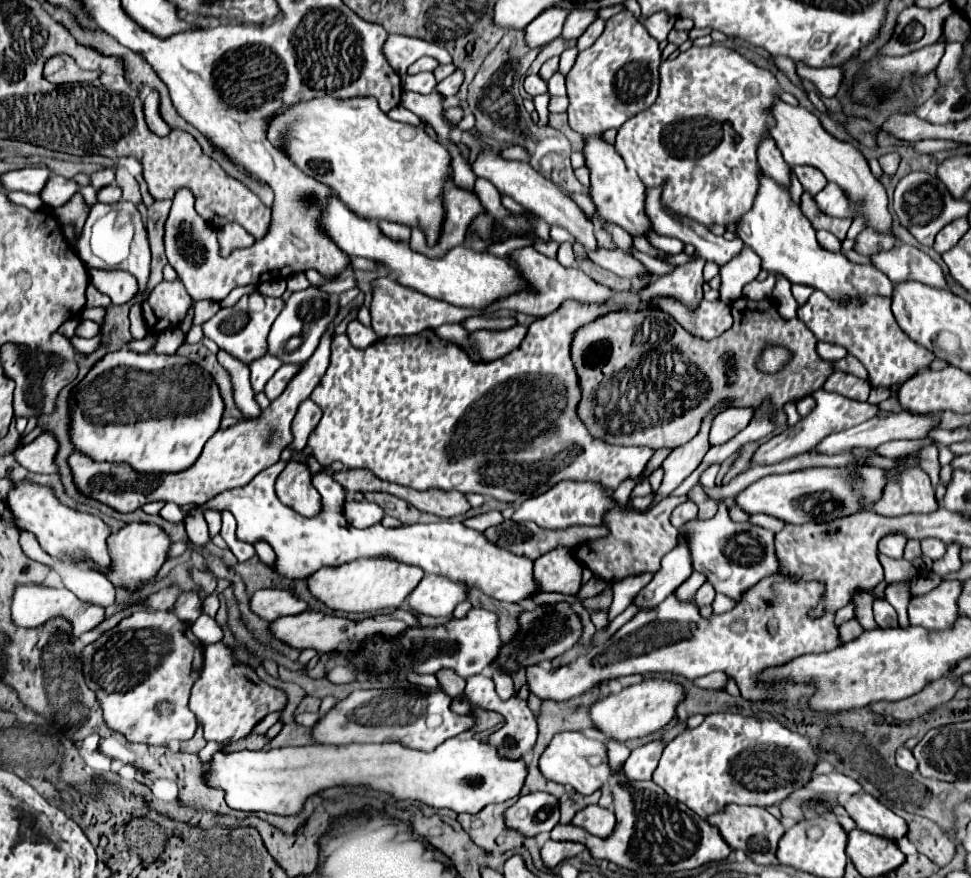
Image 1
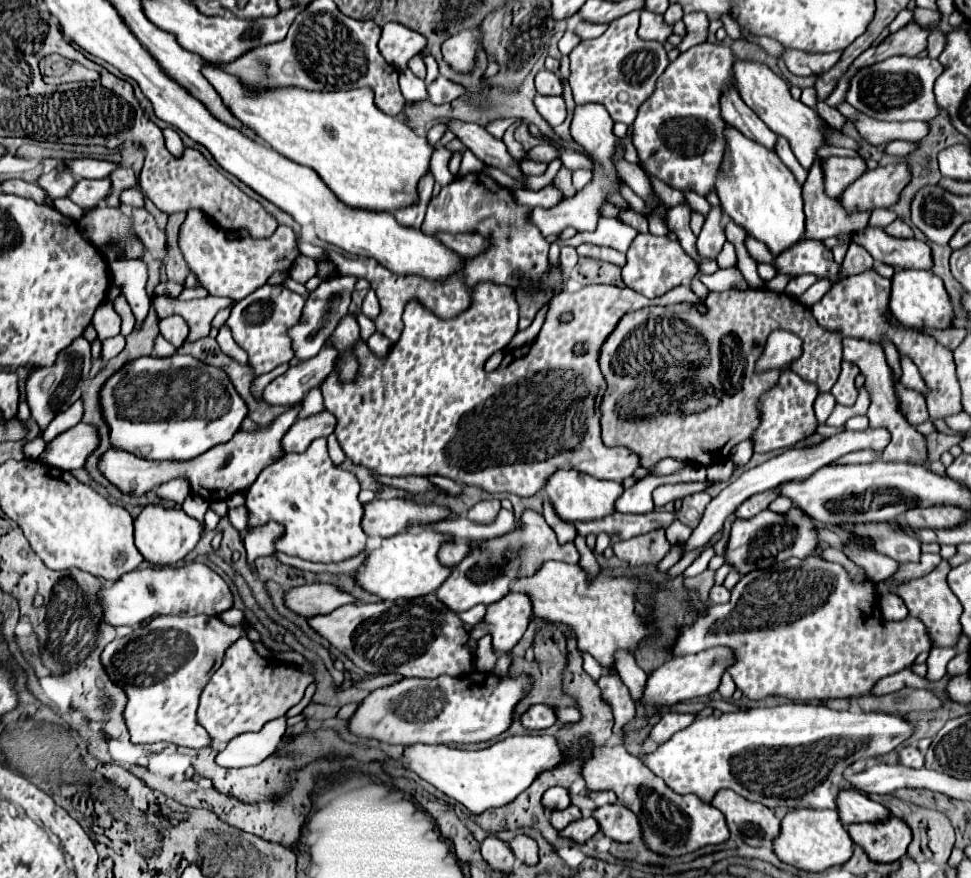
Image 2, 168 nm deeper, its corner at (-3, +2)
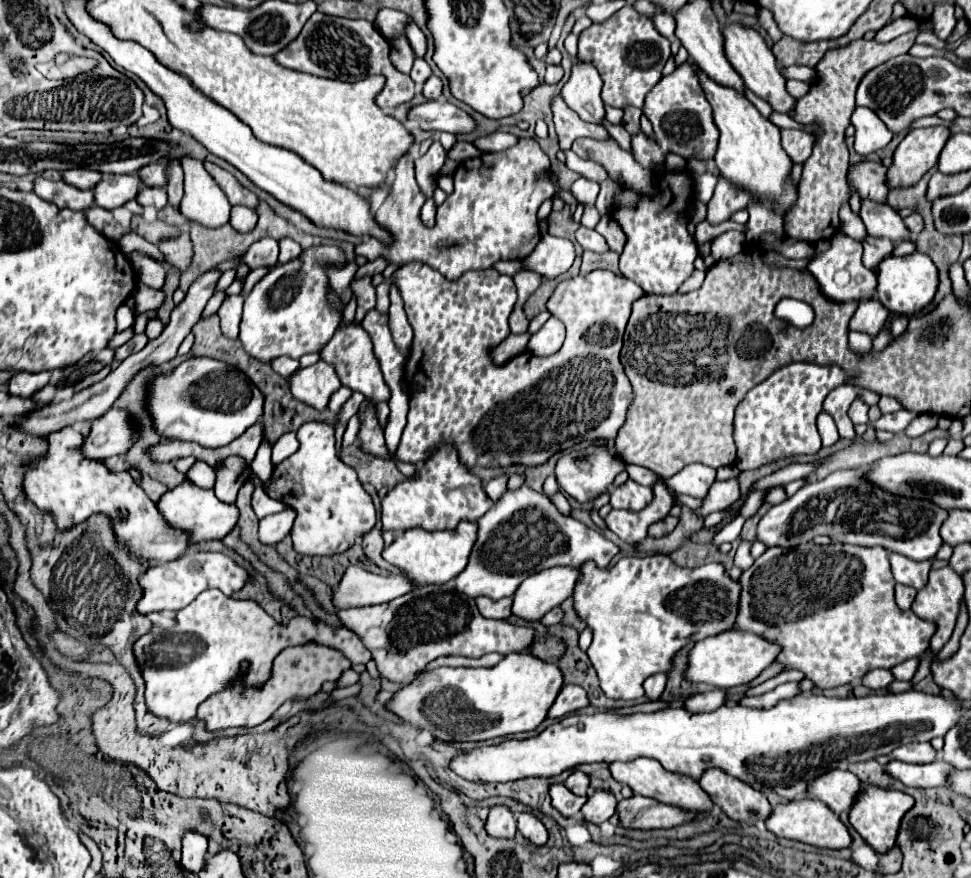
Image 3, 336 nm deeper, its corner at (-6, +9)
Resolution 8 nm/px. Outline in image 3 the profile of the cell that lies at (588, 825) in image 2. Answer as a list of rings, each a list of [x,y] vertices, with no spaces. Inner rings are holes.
[[[596,788],[594,794],[588,796],[588,802],[582,806],[580,816],[586,822],[602,824],[604,820],[608,820],[616,812],[616,804],[618,804],[618,800],[614,798],[614,794],[610,794],[608,790]]]

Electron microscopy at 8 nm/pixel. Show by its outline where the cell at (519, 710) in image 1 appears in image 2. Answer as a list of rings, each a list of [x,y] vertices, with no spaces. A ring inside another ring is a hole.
[[[533,705],[521,715],[521,725],[529,731],[541,731],[555,725],[555,713],[549,705]]]

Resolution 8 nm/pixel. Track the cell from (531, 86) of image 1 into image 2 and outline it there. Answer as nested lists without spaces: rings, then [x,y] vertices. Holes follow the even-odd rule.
[[[547,69],[537,73],[535,87],[537,87],[537,93],[539,95],[561,95],[563,93],[563,87],[561,87],[559,77],[555,73],[549,73]]]

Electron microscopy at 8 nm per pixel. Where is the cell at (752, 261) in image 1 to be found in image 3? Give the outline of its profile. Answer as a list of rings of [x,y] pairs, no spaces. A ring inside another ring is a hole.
[[[838,232],[832,238],[830,248],[812,260],[808,270],[814,274],[824,294],[834,300],[864,300],[876,296],[876,276],[862,266],[862,244],[844,232]]]

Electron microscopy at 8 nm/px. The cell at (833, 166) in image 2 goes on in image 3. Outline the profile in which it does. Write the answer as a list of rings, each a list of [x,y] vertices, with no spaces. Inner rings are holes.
[[[864,160],[856,166],[850,166],[848,178],[854,182],[854,186],[862,198],[870,198],[874,202],[884,204],[886,196],[890,192],[886,172],[888,172],[888,168],[882,162]]]

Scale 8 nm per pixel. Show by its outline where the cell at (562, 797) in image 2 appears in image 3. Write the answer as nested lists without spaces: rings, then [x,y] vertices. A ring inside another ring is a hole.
[[[574,770],[574,772],[566,778],[564,784],[566,784],[568,790],[572,790],[574,794],[586,796],[586,794],[588,794],[588,786],[590,786],[590,776],[584,774],[584,772],[580,772],[580,770]]]

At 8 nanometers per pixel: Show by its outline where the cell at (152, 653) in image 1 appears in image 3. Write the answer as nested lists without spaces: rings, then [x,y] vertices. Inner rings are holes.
[[[220,590],[202,592],[192,604],[182,608],[176,616],[176,626],[168,630],[154,628],[150,634],[138,638],[134,642],[134,654],[138,664],[142,666],[142,674],[146,680],[146,704],[154,716],[168,718],[172,722],[188,722],[196,718],[196,708],[212,694],[222,692],[232,680],[240,678],[244,686],[262,688],[268,676],[272,674],[274,658],[288,646],[302,646],[308,642],[324,644],[340,650],[354,664],[366,664],[372,656],[364,642],[350,628],[332,628],[324,620],[314,620],[306,616],[294,616],[288,624],[278,624],[272,616],[268,616],[256,602],[252,600],[232,600],[224,596]],[[242,662],[248,662],[248,668],[242,670]]]

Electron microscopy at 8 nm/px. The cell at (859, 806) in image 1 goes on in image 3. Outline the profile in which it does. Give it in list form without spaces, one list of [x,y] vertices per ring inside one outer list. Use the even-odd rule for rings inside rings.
[[[834,768],[832,772],[826,772],[808,784],[810,796],[822,800],[836,814],[848,812],[862,788],[864,784],[852,772],[840,768]]]

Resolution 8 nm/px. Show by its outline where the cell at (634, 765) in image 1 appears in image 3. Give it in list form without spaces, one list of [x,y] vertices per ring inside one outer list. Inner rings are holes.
[[[712,690],[706,694],[696,694],[686,700],[686,710],[688,712],[710,712],[720,706],[724,706],[726,692],[724,690]]]

